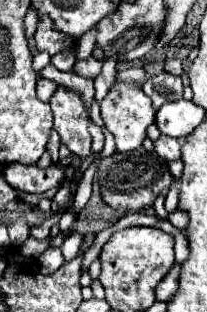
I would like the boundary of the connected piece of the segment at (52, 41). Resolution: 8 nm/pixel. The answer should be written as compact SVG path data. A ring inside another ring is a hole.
M49 16L39 18L37 32L35 32L35 42L37 42L37 50L49 52L51 56L55 56L59 52L69 52L77 46L77 38L55 30L55 22Z

